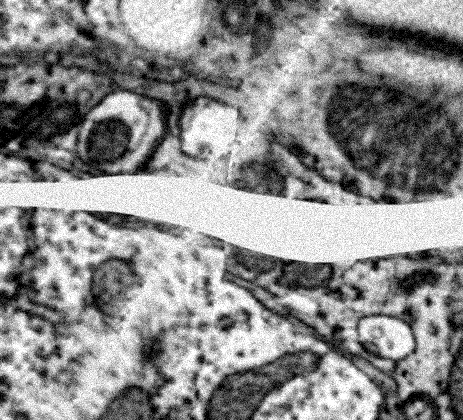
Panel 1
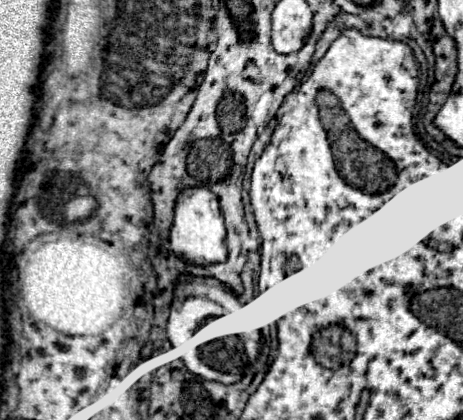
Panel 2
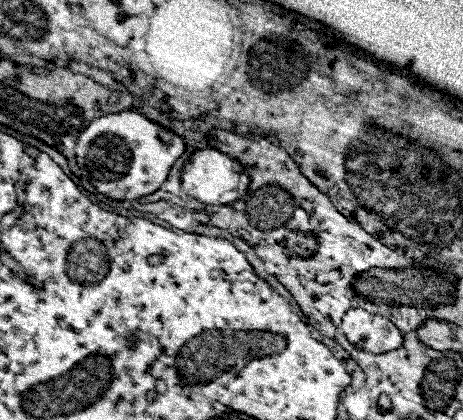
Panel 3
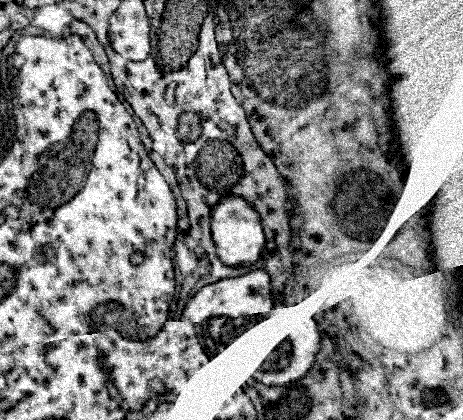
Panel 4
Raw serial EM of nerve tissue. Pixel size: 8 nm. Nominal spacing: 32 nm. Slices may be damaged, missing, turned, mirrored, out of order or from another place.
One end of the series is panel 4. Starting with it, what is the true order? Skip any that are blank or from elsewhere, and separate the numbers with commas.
4, 3, 2, 1

